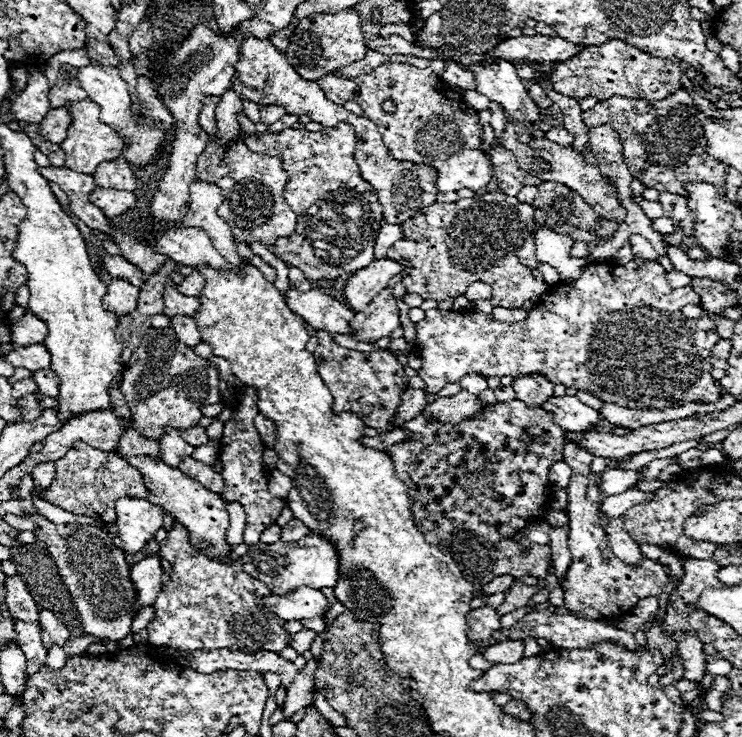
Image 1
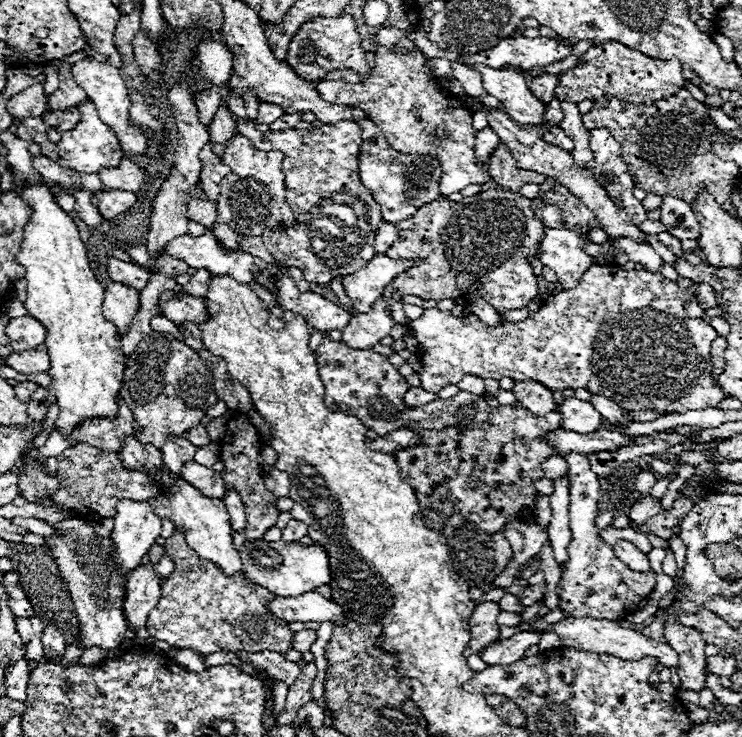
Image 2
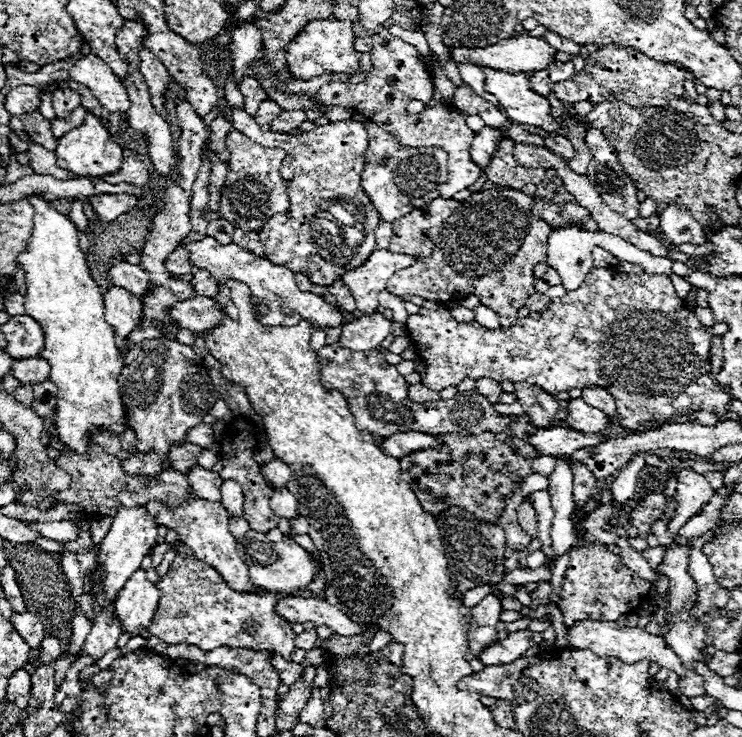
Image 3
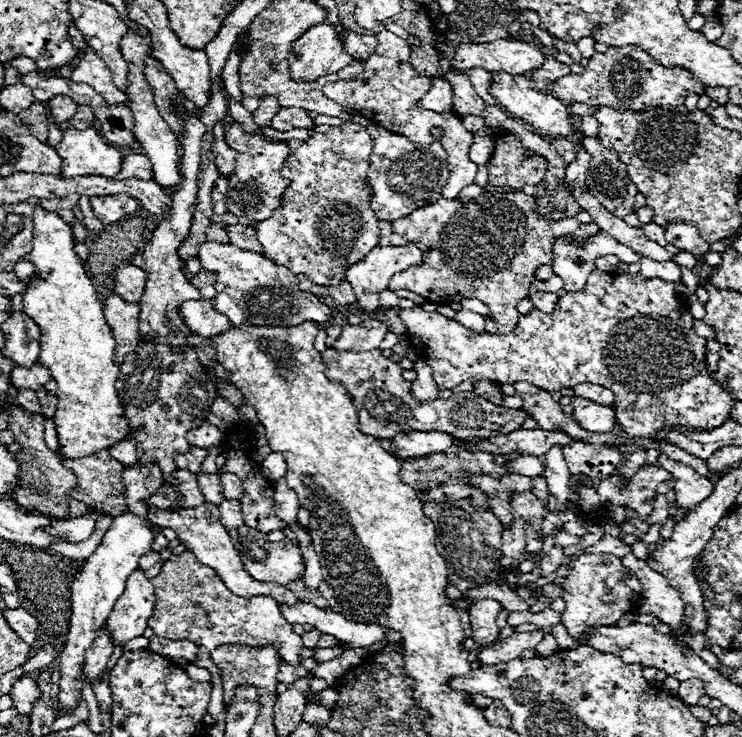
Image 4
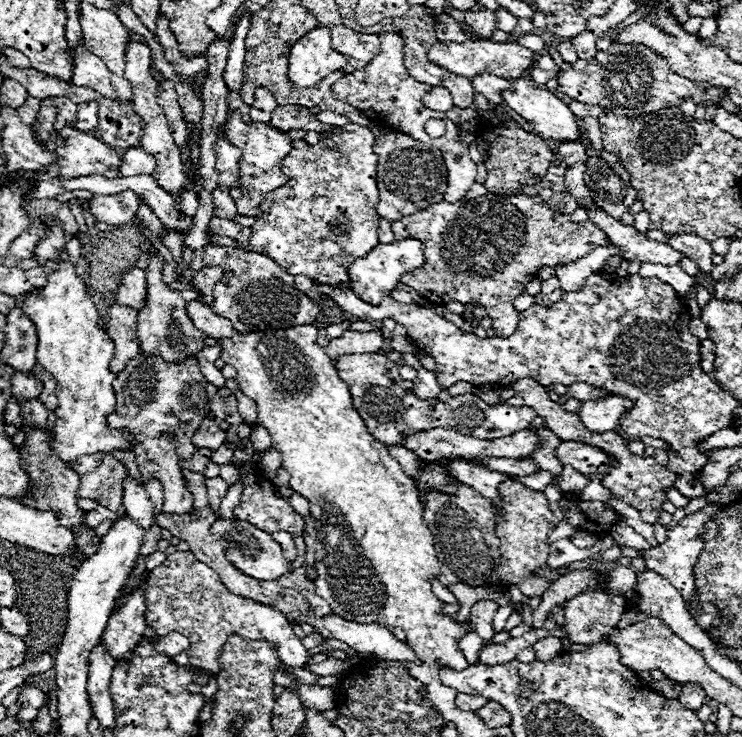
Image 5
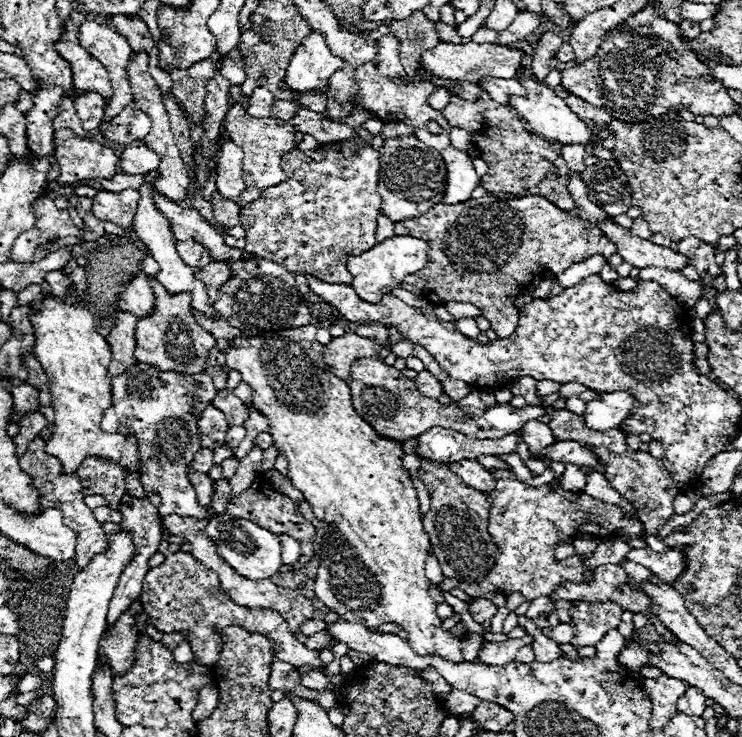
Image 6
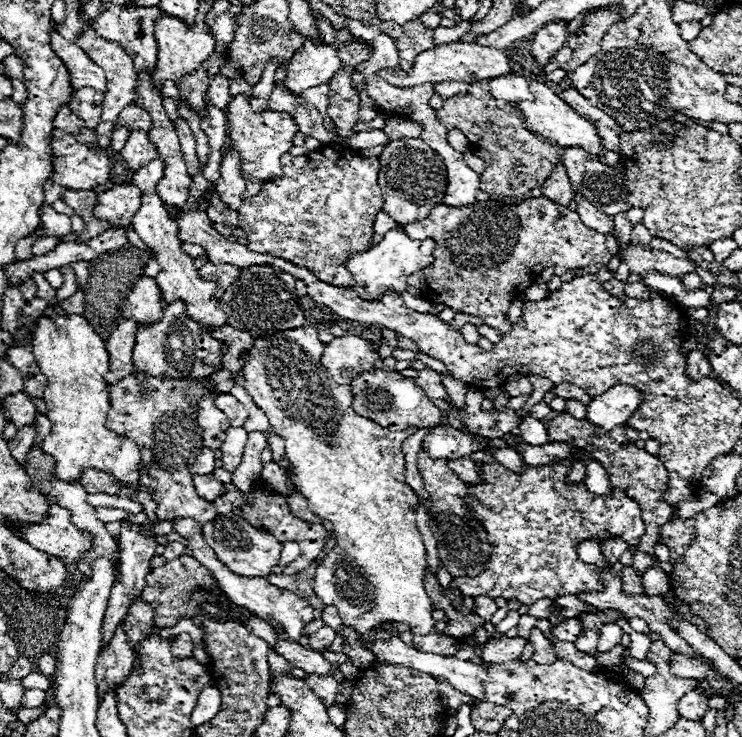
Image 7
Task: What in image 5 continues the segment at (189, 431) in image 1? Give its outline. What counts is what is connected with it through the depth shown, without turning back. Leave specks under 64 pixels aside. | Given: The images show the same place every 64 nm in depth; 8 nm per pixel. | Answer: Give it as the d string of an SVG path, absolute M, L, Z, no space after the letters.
M206 416L198 428L198 432L194 434L194 444L198 448L210 448L210 450L216 450L220 448L222 444L226 442L226 434L220 430L220 426L210 418Z

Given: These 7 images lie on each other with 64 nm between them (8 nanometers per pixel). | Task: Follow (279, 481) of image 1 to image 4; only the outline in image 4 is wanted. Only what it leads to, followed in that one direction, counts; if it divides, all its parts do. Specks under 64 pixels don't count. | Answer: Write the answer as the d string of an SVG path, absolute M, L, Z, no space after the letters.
M272 452L272 456L266 456L266 458L260 462L260 470L262 470L262 476L266 476L266 480L278 482L280 478L286 476L288 466L286 466L284 456L282 456L280 452Z

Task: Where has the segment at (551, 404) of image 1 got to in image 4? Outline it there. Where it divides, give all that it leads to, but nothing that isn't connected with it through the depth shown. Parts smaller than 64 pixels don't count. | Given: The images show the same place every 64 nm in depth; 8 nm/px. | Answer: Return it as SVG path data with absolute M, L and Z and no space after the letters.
M572 398L574 420L588 432L610 432L616 422L616 410L612 406L600 406L584 398Z

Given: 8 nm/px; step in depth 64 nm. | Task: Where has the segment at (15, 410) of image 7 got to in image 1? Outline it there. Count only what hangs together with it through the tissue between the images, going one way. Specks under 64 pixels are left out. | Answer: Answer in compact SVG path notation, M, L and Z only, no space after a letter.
M32 344L30 348L12 348L4 360L14 368L28 368L30 372L50 368L50 352L44 344Z

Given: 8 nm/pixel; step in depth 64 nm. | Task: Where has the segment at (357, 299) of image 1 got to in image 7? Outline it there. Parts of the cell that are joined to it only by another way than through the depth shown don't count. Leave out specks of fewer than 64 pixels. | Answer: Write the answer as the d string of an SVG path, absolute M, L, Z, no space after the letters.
M400 228L390 230L384 240L376 246L372 246L368 252L362 254L354 254L346 268L350 270L350 274L356 280L354 290L358 292L358 296L362 296L362 300L378 300L378 296L384 296L386 292L402 292L406 290L406 278L410 274L414 274L416 270L426 268L428 264L432 264L432 250L434 250L434 240L426 238L426 240L412 240L406 232L402 232Z

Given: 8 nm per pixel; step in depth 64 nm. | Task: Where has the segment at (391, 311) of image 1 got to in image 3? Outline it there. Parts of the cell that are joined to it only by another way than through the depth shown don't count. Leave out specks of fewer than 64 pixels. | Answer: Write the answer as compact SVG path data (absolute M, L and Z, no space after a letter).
M376 310L372 314L356 318L350 324L344 324L338 344L342 344L342 348L350 348L358 352L374 350L390 334L390 326L392 322L386 320L382 312Z

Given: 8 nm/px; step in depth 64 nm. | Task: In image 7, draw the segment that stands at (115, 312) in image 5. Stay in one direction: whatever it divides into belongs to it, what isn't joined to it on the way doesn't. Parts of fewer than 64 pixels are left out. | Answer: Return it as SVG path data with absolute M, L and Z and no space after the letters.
M124 318L118 328L110 334L106 340L106 348L110 354L110 372L106 374L106 382L114 384L120 378L128 376L134 368L132 362L132 348L134 348L134 338L136 338L136 328L138 324L130 318Z

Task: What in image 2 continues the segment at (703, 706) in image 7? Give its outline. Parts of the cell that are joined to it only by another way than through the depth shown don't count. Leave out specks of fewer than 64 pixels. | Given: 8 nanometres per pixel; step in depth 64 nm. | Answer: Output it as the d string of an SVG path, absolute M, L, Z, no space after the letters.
M678 604L668 608L664 636L666 636L666 642L676 650L676 654L680 658L678 676L680 676L682 686L686 690L700 692L704 688L704 680L706 680L706 654L704 654L706 642L702 640L700 630L686 628L674 620L678 616L676 608L678 608Z

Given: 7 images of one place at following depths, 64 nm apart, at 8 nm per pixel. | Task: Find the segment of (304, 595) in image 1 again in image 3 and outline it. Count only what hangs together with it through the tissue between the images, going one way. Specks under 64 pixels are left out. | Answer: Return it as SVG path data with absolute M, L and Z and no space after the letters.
M286 596L280 598L278 604L274 606L276 614L288 620L290 624L294 622L314 622L316 626L324 624L332 632L342 634L342 636L354 636L362 634L364 626L354 624L342 610L326 604L324 600L318 598L302 598L302 596Z

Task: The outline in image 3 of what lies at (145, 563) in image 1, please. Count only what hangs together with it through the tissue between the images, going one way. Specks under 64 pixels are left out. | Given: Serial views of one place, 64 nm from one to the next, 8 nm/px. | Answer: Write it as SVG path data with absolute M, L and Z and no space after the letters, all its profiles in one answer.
M146 570L134 572L130 580L126 580L126 586L118 594L114 612L120 616L122 630L130 632L132 636L138 636L142 630L148 628L150 616L154 616L154 610L158 606L160 592L154 582L146 578Z

